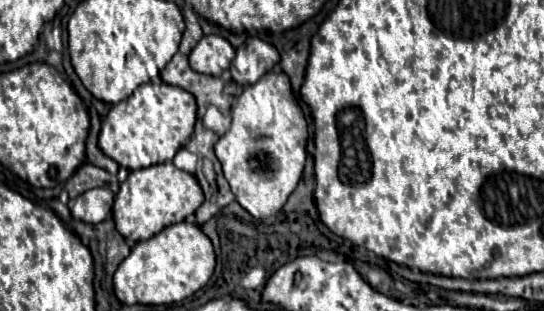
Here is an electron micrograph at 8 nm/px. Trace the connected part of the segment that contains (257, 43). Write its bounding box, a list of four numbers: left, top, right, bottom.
[230,38,280,86]

